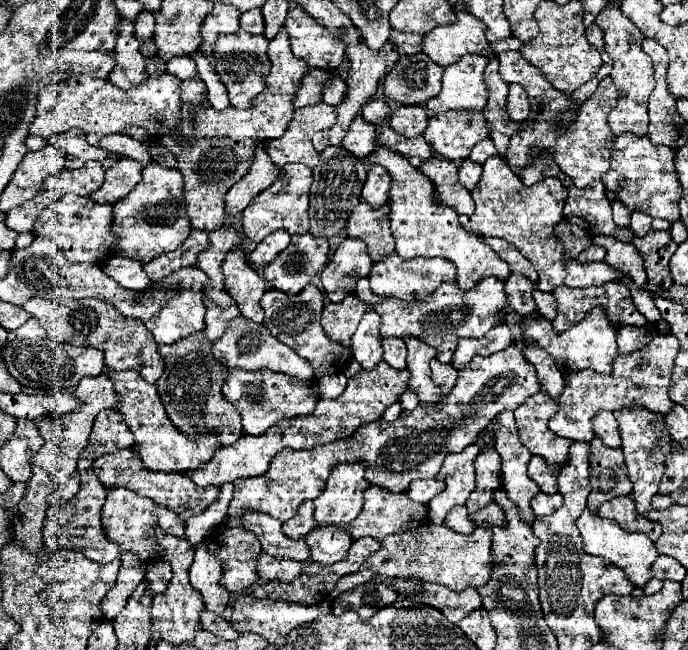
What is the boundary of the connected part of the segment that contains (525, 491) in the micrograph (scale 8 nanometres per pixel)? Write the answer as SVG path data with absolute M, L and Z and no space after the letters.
M504 411L498 414L493 420L494 437L496 437L496 445L494 449L500 453L504 465L502 465L502 477L504 477L504 489L508 493L508 499L520 509L520 517L524 517L524 521L528 521L528 525L534 525L536 515L532 513L530 501L532 497L540 491L536 481L532 481L526 473L526 465L530 461L530 451L522 445L518 434L518 427L513 411Z

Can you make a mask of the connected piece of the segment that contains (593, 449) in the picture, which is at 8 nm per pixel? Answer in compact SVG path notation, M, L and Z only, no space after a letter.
M598 437L590 441L590 471L592 491L588 495L588 511L596 513L604 501L632 493L622 449L608 449Z

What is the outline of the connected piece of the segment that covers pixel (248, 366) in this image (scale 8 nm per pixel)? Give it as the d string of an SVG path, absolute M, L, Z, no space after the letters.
M240 315L228 323L228 331L214 343L214 357L218 361L222 361L226 367L238 367L238 369L246 369L246 371L272 369L272 371L288 373L290 377L296 377L300 381L308 381L314 377L312 365L308 365L308 361L300 359L300 355L294 353L294 349L288 349L286 345L282 345L282 341L276 341L264 325L252 323Z

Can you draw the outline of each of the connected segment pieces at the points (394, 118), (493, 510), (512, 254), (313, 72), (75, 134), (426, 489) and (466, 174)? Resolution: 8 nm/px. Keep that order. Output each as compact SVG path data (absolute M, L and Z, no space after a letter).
M404 105L390 115L390 127L404 137L420 137L428 127L428 113L420 105Z
M490 501L476 515L470 515L470 519L474 519L476 525L482 525L482 521L488 521L488 523L500 527L500 525L504 525L504 509L500 509L500 505L496 505L494 501Z
M482 237L482 241L488 241L488 245L510 265L510 271L512 271L512 273L520 273L520 275L528 277L534 285L538 285L538 275L536 275L536 271L532 269L532 263L530 263L514 245L510 245L510 243L504 241L504 239L484 239L484 237Z
M310 69L302 79L302 97L294 97L294 109L316 105L322 101L322 91L330 75L336 71L330 69Z
M70 129L66 133L60 133L60 135L52 137L48 143L64 149L64 153L66 153L66 169L80 169L88 161L104 163L110 157L110 153L106 149L88 145L88 141L86 141L86 137L84 137L84 133L80 129Z
M416 479L412 481L412 485L408 487L408 497L420 503L428 503L432 497L436 497L436 493L440 493L444 489L444 483L440 479Z
M464 159L464 163L460 165L458 169L458 177L460 177L460 183L468 189L468 191L474 191L478 181L480 181L480 175L482 175L482 165L480 163L472 163L470 159Z

